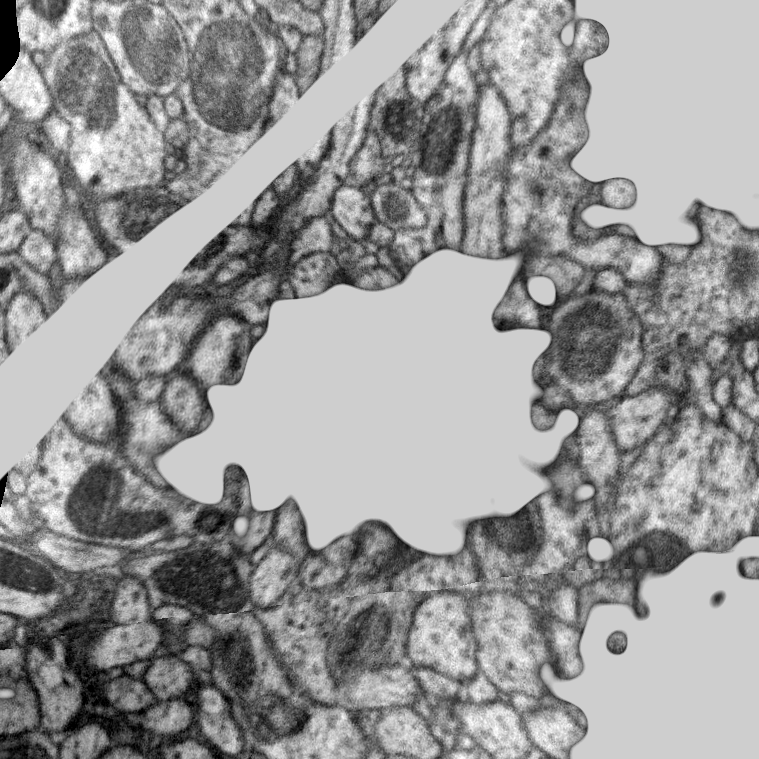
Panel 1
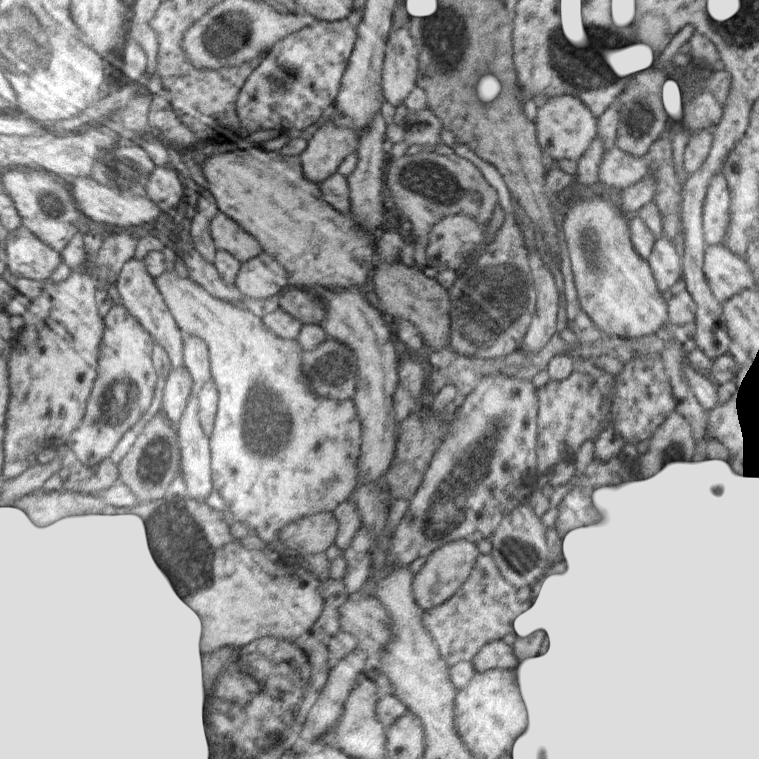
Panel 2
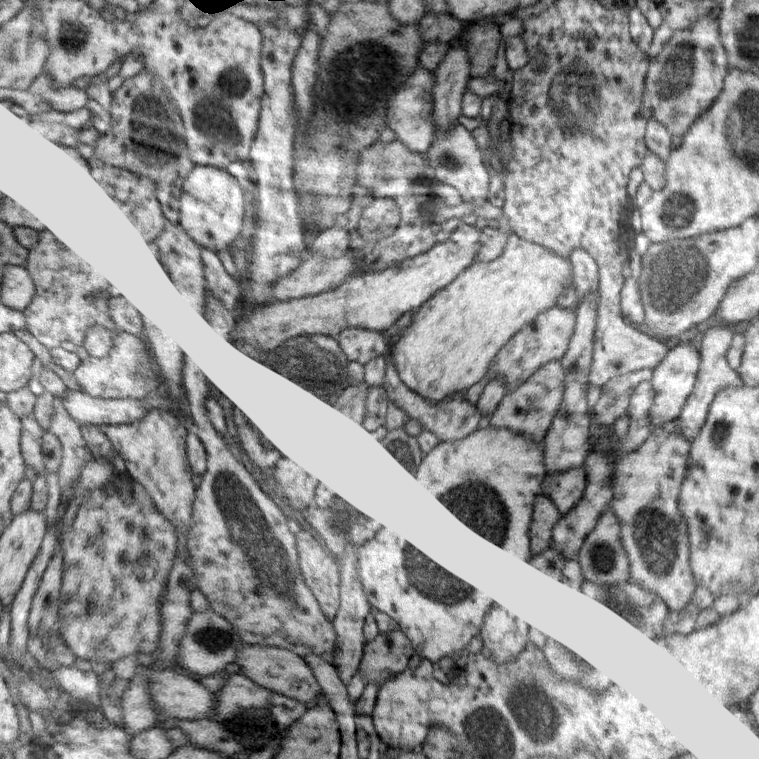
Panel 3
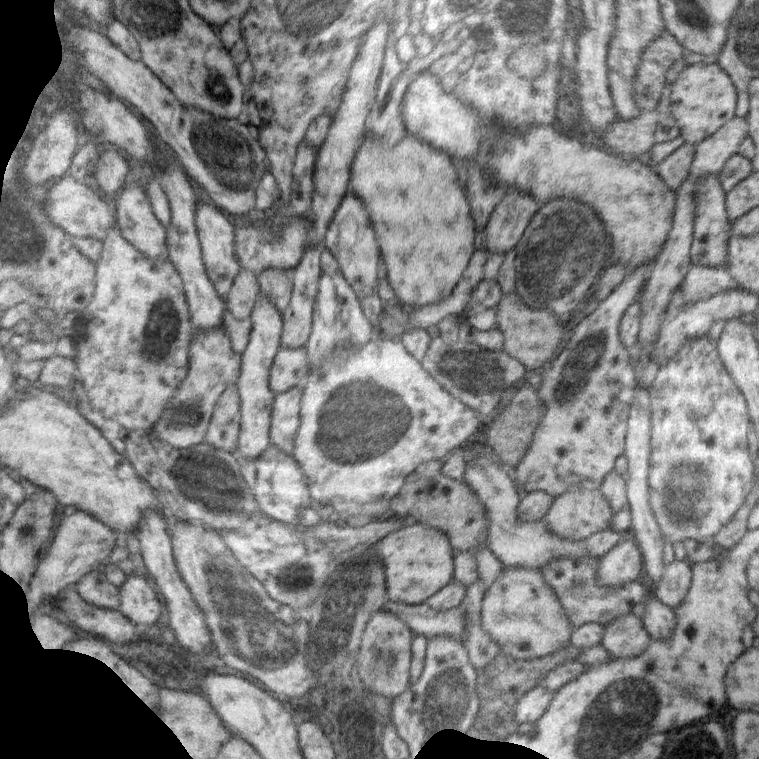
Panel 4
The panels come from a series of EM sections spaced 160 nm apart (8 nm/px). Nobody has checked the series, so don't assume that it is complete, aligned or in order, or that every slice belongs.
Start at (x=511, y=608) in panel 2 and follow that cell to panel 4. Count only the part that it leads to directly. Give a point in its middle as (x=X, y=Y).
(x=576, y=582)

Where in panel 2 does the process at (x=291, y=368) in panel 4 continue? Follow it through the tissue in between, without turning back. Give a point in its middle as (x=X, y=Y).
(x=179, y=387)

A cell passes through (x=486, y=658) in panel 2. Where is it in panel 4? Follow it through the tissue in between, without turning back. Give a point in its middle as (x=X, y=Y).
(x=625, y=638)

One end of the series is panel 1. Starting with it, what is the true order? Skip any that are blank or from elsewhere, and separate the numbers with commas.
1, 4, 3, 2

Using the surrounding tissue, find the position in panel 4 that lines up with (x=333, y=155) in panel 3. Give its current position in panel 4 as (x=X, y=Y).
(x=582, y=6)

